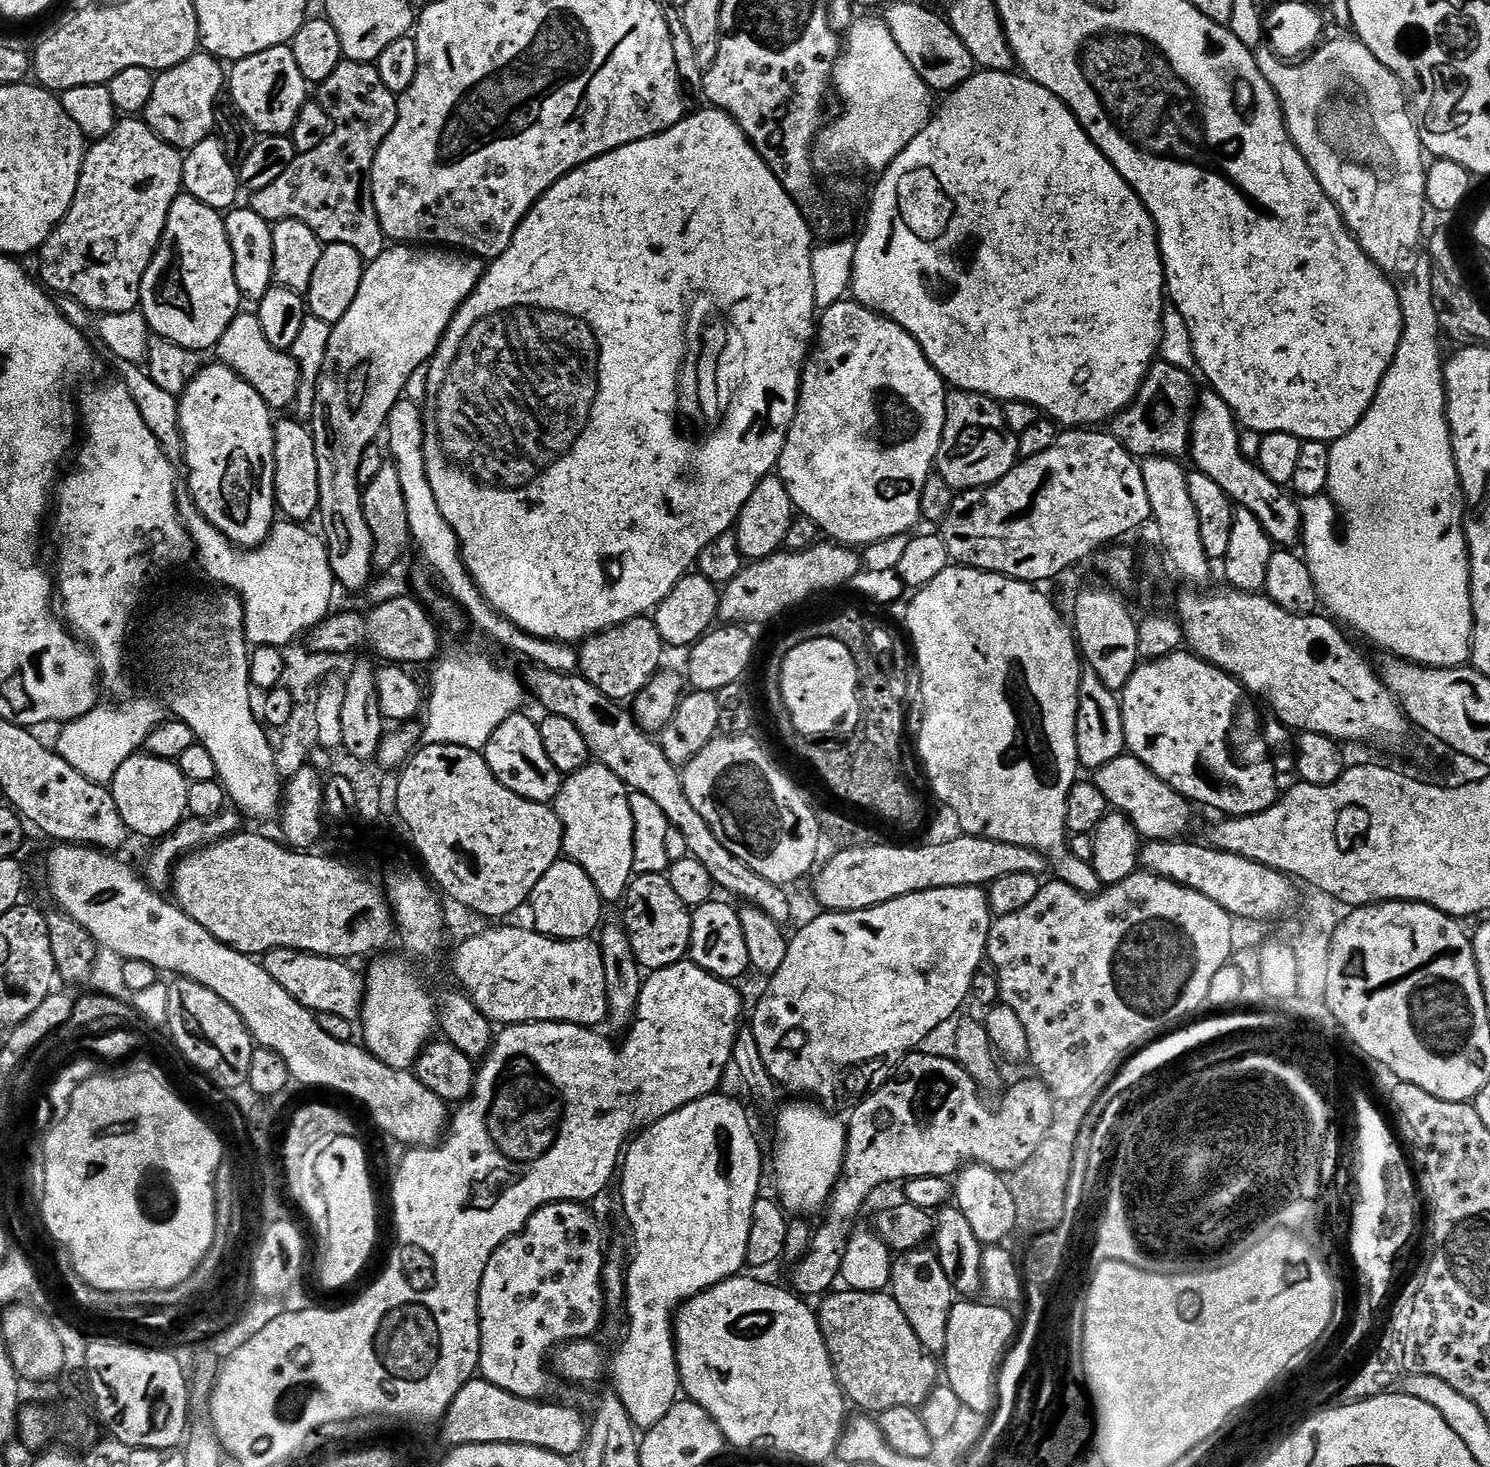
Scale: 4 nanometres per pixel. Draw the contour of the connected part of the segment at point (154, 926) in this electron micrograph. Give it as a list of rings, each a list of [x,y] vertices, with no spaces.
[[[57,843],[53,848],[56,849],[48,856],[48,892],[56,903],[53,905],[74,918],[74,922],[87,930],[101,949],[112,951],[122,961],[150,962],[157,973],[173,972],[173,977],[193,980],[206,986],[206,990],[214,990],[218,998],[230,1002],[230,1006],[238,1010],[242,1022],[248,1027],[248,1033],[259,1047],[274,1050],[274,1054],[282,1054],[282,1062],[286,1062],[295,1083],[313,1084],[316,1088],[333,1088],[336,1092],[353,1096],[358,1103],[365,1104],[372,1111],[372,1120],[381,1128],[385,1137],[393,1136],[407,1146],[432,1146],[441,1139],[445,1131],[444,1123],[447,1120],[449,1123],[450,1120],[449,1105],[431,1093],[411,1071],[383,1064],[359,1043],[330,1038],[319,1026],[314,1013],[303,1008],[294,997],[286,994],[286,990],[282,990],[282,986],[278,986],[278,982],[274,982],[274,978],[270,978],[270,974],[266,974],[259,959],[218,942],[218,938],[198,926],[198,922],[194,922],[194,918],[187,916],[171,899],[163,900],[160,897],[163,895],[157,889],[149,886],[141,877],[140,881],[130,865],[115,860],[112,857],[115,855],[83,844]]]

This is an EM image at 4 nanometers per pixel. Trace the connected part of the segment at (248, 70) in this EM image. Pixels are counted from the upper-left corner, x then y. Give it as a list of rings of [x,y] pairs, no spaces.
[[[283,44],[270,50],[262,50],[262,54],[250,54],[235,61],[231,68],[230,92],[232,88],[233,100],[231,103],[235,111],[243,119],[245,116],[257,128],[257,133],[264,136],[282,136],[291,133],[298,118],[298,110],[302,110],[302,106],[310,99],[310,85],[302,78],[302,70],[298,70],[298,62],[294,62],[291,47]]]

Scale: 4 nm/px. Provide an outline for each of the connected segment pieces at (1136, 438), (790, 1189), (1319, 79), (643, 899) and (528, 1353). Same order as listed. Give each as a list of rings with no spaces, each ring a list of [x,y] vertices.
[[[1157,359],[1149,368],[1135,400],[1110,421],[1110,431],[1131,456],[1170,456],[1184,458],[1190,452],[1190,423],[1198,391],[1192,385],[1192,372],[1178,369],[1168,362]]]
[[[807,1102],[808,1104],[788,1104],[776,1116],[776,1145],[772,1148],[772,1172],[776,1175],[776,1192],[778,1195],[778,1203],[785,1213],[788,1214],[808,1214],[806,1212],[816,1212],[827,1205],[833,1188],[836,1187],[836,1182],[840,1178],[840,1172],[844,1169],[844,1151],[846,1150],[846,1142],[848,1141],[848,1133],[846,1124],[843,1119],[839,1120],[839,1115],[833,1114],[829,1109],[821,1108],[815,1102]]]
[[[1352,34],[1340,36],[1337,40],[1330,41],[1329,44],[1321,43],[1311,55],[1299,62],[1285,62],[1268,46],[1255,49],[1254,55],[1266,82],[1270,82],[1274,94],[1280,100],[1280,109],[1284,112],[1284,124],[1288,127],[1288,136],[1295,142],[1302,158],[1306,158],[1306,162],[1312,173],[1318,178],[1322,190],[1336,203],[1336,209],[1344,217],[1349,232],[1355,236],[1362,246],[1362,250],[1379,268],[1383,268],[1385,273],[1392,274],[1392,271],[1419,246],[1420,235],[1424,232],[1424,212],[1426,213],[1426,153],[1416,129],[1414,113],[1410,107],[1410,100],[1406,95],[1404,84],[1393,72],[1386,70],[1386,66],[1382,66],[1382,62],[1378,62],[1378,58],[1374,58],[1374,54],[1370,54],[1368,47]]]
[[[633,875],[628,889],[624,892],[622,907],[622,927],[630,938],[634,958],[641,969],[657,972],[666,966],[674,966],[688,956],[693,909],[688,908],[686,902],[682,902],[682,898],[678,898],[674,886],[670,886],[667,875]]]
[[[561,1200],[559,1204],[547,1204],[546,1206],[542,1206],[534,1215],[528,1219],[528,1225],[525,1228],[515,1233],[508,1240],[504,1241],[502,1246],[498,1246],[494,1250],[494,1254],[490,1258],[490,1262],[486,1266],[486,1274],[482,1274],[482,1278],[480,1279],[480,1367],[478,1369],[479,1375],[483,1377],[485,1380],[489,1380],[491,1384],[494,1386],[498,1386],[502,1390],[506,1390],[510,1394],[514,1394],[518,1398],[526,1398],[527,1400],[540,1400],[541,1398],[547,1397],[544,1396],[548,1392],[548,1376],[550,1377],[549,1369],[546,1365],[549,1363],[550,1357],[553,1351],[560,1347],[561,1344],[572,1344],[573,1342],[577,1342],[576,1340],[584,1340],[587,1336],[592,1336],[596,1331],[600,1328],[600,1323],[604,1320],[604,1312],[606,1313],[606,1305],[604,1303],[604,1292],[602,1289],[602,1275],[604,1272],[604,1261],[606,1259],[606,1251],[604,1252],[604,1236],[600,1233],[600,1224],[595,1220],[594,1217],[591,1216],[590,1213],[587,1212],[585,1205],[580,1202],[573,1202],[571,1200]]]

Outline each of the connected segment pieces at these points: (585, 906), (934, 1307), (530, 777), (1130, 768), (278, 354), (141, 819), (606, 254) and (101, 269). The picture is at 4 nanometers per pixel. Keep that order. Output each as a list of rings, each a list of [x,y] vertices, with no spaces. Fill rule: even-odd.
[[[561,858],[554,866],[550,866],[550,870],[546,870],[546,874],[542,874],[538,886],[534,886],[530,897],[531,908],[531,923],[535,931],[543,936],[555,940],[586,940],[601,927],[600,915],[606,904],[601,900],[598,890],[594,890],[594,882],[590,882],[586,870],[572,860]]]
[[[923,1248],[901,1253],[892,1263],[889,1287],[898,1306],[901,1306],[906,1315],[907,1322],[913,1327],[914,1334],[922,1343],[924,1351],[935,1356],[943,1355],[949,1312],[956,1295],[935,1251]]]
[[[524,715],[508,716],[494,730],[494,734],[490,734],[490,740],[482,749],[482,755],[490,766],[494,778],[498,778],[498,782],[502,782],[502,786],[506,786],[506,790],[514,790],[514,794],[527,800],[551,805],[555,801],[556,795],[560,793],[562,774],[546,755],[546,750],[542,746],[539,723]]]
[[[1125,754],[1095,769],[1094,783],[1106,797],[1109,809],[1121,812],[1136,827],[1145,841],[1175,840],[1187,837],[1192,824],[1193,805],[1177,794],[1154,770],[1145,766],[1137,756]]]
[[[241,310],[232,319],[230,326],[226,326],[226,334],[216,343],[214,349],[215,359],[225,364],[234,374],[241,376],[262,398],[269,408],[291,409],[296,402],[296,392],[299,390],[300,370],[295,358],[288,352],[278,350],[266,342],[266,334],[262,334],[262,322],[256,316],[255,311]]]
[[[137,754],[126,758],[114,774],[110,791],[122,814],[122,822],[133,837],[145,836],[151,842],[171,834],[189,815],[187,792],[190,781],[185,778],[179,763],[174,760],[163,760],[157,756]]]
[[[704,106],[704,109],[702,109],[702,110],[701,110],[701,112],[696,112],[696,113],[694,113],[694,114],[693,114],[693,116],[692,116],[692,113],[691,113],[691,114],[688,114],[688,115],[685,115],[685,117],[684,117],[684,119],[683,119],[683,120],[679,120],[679,121],[678,121],[678,122],[677,122],[677,123],[676,123],[676,125],[674,125],[674,127],[672,127],[672,128],[671,128],[671,129],[670,129],[670,130],[666,130],[666,131],[665,131],[665,132],[663,132],[663,133],[662,133],[662,134],[658,134],[658,135],[657,135],[657,136],[651,136],[651,137],[650,137],[650,138],[646,138],[646,139],[645,139],[645,140],[639,140],[639,141],[638,141],[638,142],[634,142],[634,143],[633,143],[633,144],[627,144],[627,145],[626,145],[626,146],[622,146],[622,147],[621,147],[621,148],[619,148],[619,149],[618,149],[618,150],[614,150],[614,151],[613,151],[613,152],[607,152],[607,153],[606,153],[606,154],[602,154],[602,155],[601,155],[601,156],[599,156],[599,157],[598,157],[598,158],[594,158],[594,159],[593,159],[593,160],[591,160],[591,161],[590,161],[590,162],[586,162],[586,163],[585,163],[585,164],[583,164],[583,166],[582,166],[582,167],[580,167],[580,168],[576,168],[576,169],[574,169],[574,171],[572,171],[572,172],[571,172],[571,173],[570,173],[570,174],[566,174],[566,175],[565,175],[565,176],[564,176],[564,177],[563,177],[563,178],[562,178],[562,179],[560,179],[560,180],[559,180],[559,181],[558,181],[558,182],[554,182],[554,186],[550,186],[550,190],[546,190],[546,194],[542,194],[542,198],[541,198],[541,199],[540,199],[540,200],[537,200],[537,202],[536,202],[536,207],[535,207],[535,208],[532,208],[532,209],[531,209],[531,210],[530,210],[530,211],[528,211],[528,213],[526,213],[526,215],[525,215],[525,216],[524,216],[524,221],[523,221],[523,222],[522,222],[522,223],[520,223],[520,225],[519,225],[519,226],[518,226],[518,230],[517,230],[517,231],[516,231],[516,233],[515,233],[515,234],[514,234],[514,238],[513,238],[513,239],[512,239],[512,241],[511,241],[511,242],[510,242],[510,246],[509,246],[509,247],[508,247],[508,248],[507,248],[507,250],[506,250],[506,251],[504,251],[504,253],[503,253],[503,254],[502,254],[502,255],[501,255],[501,256],[498,256],[498,257],[495,257],[495,259],[493,259],[493,260],[492,260],[492,261],[491,261],[491,263],[489,263],[489,264],[488,264],[488,265],[487,265],[487,267],[485,267],[485,270],[484,270],[484,276],[483,276],[483,278],[482,278],[482,279],[481,279],[481,280],[480,280],[480,281],[478,281],[478,283],[476,283],[476,288],[475,288],[475,289],[474,289],[474,291],[473,291],[473,292],[471,292],[471,294],[470,294],[470,295],[469,295],[469,296],[467,296],[467,297],[466,297],[466,298],[465,298],[465,300],[464,300],[464,301],[463,301],[463,302],[462,302],[462,306],[461,306],[461,307],[460,307],[460,309],[458,309],[458,310],[457,310],[457,311],[456,311],[456,313],[455,313],[455,314],[454,314],[454,318],[453,318],[453,319],[452,319],[452,321],[451,321],[451,322],[450,322],[450,326],[449,326],[449,327],[448,327],[448,328],[447,328],[447,329],[446,329],[446,330],[445,330],[445,332],[444,332],[444,337],[443,337],[443,338],[441,338],[441,340],[440,340],[440,344],[439,344],[439,345],[438,345],[438,347],[436,347],[436,353],[435,353],[435,354],[433,354],[433,356],[432,356],[432,359],[431,359],[431,361],[430,361],[430,363],[429,363],[429,364],[428,364],[428,365],[427,365],[427,368],[426,368],[426,371],[427,371],[427,373],[428,373],[428,381],[427,381],[427,382],[426,382],[426,390],[425,390],[425,391],[424,391],[424,399],[423,399],[423,401],[422,401],[422,411],[423,411],[423,413],[424,413],[424,454],[425,454],[425,456],[426,456],[426,468],[425,468],[425,470],[426,470],[426,478],[427,478],[427,479],[428,479],[428,482],[429,482],[429,484],[430,484],[430,490],[431,490],[431,491],[432,491],[432,493],[433,493],[433,494],[434,494],[434,502],[438,502],[438,510],[442,510],[442,518],[446,518],[446,522],[450,522],[450,526],[451,526],[451,527],[452,527],[452,529],[453,529],[453,530],[454,530],[454,534],[455,534],[455,535],[456,535],[456,537],[457,537],[457,539],[459,539],[459,540],[460,540],[460,557],[461,557],[461,558],[463,558],[463,560],[464,560],[464,565],[465,565],[465,566],[466,566],[466,570],[467,570],[467,571],[468,571],[468,573],[469,573],[469,574],[470,574],[470,575],[471,575],[471,576],[472,576],[472,580],[473,580],[473,582],[475,582],[475,583],[476,583],[476,587],[477,587],[477,588],[479,588],[479,590],[480,590],[480,592],[481,592],[481,594],[482,594],[482,595],[484,595],[484,597],[486,597],[486,598],[487,598],[487,600],[488,600],[488,605],[489,605],[489,606],[491,606],[491,607],[492,607],[492,608],[493,608],[493,610],[495,610],[495,612],[498,612],[498,613],[500,613],[500,615],[501,615],[501,616],[503,616],[503,617],[504,617],[504,619],[505,619],[505,620],[509,620],[509,621],[510,621],[510,623],[511,623],[511,624],[512,624],[512,625],[514,625],[514,627],[516,627],[516,628],[521,628],[521,629],[522,629],[522,630],[523,630],[523,632],[529,632],[529,634],[530,634],[530,635],[531,635],[531,636],[536,636],[536,637],[537,637],[537,638],[539,638],[539,639],[540,639],[540,640],[558,640],[558,641],[561,641],[561,642],[583,642],[583,641],[585,641],[585,640],[587,640],[587,639],[588,639],[588,637],[589,637],[589,636],[596,636],[596,635],[597,635],[597,633],[599,633],[599,632],[604,632],[604,631],[605,631],[605,630],[606,630],[606,629],[607,629],[607,628],[616,628],[616,627],[618,627],[618,625],[619,625],[619,624],[621,624],[621,623],[622,623],[622,622],[626,622],[626,621],[627,621],[627,620],[632,620],[632,619],[634,619],[634,617],[636,617],[636,616],[643,616],[643,615],[645,615],[645,614],[652,614],[652,613],[655,613],[655,611],[656,611],[656,607],[658,607],[658,605],[659,605],[659,604],[661,604],[661,603],[662,603],[662,602],[663,602],[663,601],[664,601],[664,599],[665,599],[665,598],[666,598],[666,594],[670,594],[670,590],[674,590],[674,586],[678,586],[678,582],[679,582],[679,581],[680,581],[680,579],[682,579],[682,578],[683,578],[683,577],[684,577],[684,576],[687,576],[687,575],[689,575],[689,573],[691,573],[691,572],[692,572],[692,571],[693,571],[693,569],[695,569],[695,568],[696,568],[696,559],[698,559],[698,558],[699,558],[699,557],[700,557],[700,555],[701,555],[701,554],[702,554],[702,550],[706,550],[706,546],[710,546],[710,542],[714,542],[714,538],[718,538],[718,537],[719,537],[719,536],[721,536],[721,535],[722,535],[722,534],[726,534],[726,533],[727,533],[727,532],[731,532],[731,531],[733,531],[733,528],[734,528],[734,525],[735,525],[735,523],[736,523],[736,520],[737,520],[737,519],[738,519],[738,518],[739,518],[739,517],[740,517],[740,511],[742,511],[742,510],[743,510],[743,508],[744,508],[744,507],[745,507],[745,506],[746,506],[746,502],[747,502],[747,501],[748,501],[748,499],[749,499],[749,498],[750,498],[750,494],[754,494],[754,490],[755,490],[755,489],[756,489],[756,487],[757,487],[757,486],[759,486],[759,484],[761,484],[761,483],[762,483],[762,481],[764,481],[764,479],[765,479],[765,478],[767,478],[767,477],[768,477],[768,476],[771,476],[771,475],[773,475],[773,472],[774,472],[774,469],[775,469],[775,468],[776,468],[776,467],[777,467],[777,465],[779,465],[779,462],[780,462],[780,455],[781,455],[781,454],[782,454],[782,446],[786,446],[786,434],[787,434],[787,433],[788,433],[788,427],[789,427],[789,426],[791,426],[791,424],[792,424],[792,423],[793,423],[793,422],[794,422],[794,414],[795,414],[795,413],[796,413],[796,403],[797,403],[797,402],[798,402],[798,398],[799,398],[799,397],[800,397],[800,375],[802,375],[802,373],[804,373],[804,362],[805,362],[805,360],[807,360],[807,359],[808,359],[808,354],[809,354],[809,351],[810,351],[810,349],[811,349],[811,347],[812,347],[812,345],[813,345],[813,343],[814,343],[814,337],[815,337],[815,335],[816,335],[816,329],[817,329],[817,327],[818,327],[818,324],[817,324],[817,321],[816,321],[816,319],[817,319],[817,316],[818,316],[818,309],[817,309],[817,306],[816,306],[816,303],[815,303],[815,302],[814,302],[814,280],[813,280],[813,278],[812,278],[812,253],[813,253],[813,251],[814,251],[814,243],[813,243],[813,244],[812,244],[812,236],[813,236],[813,237],[814,237],[814,229],[813,229],[813,227],[812,227],[812,225],[811,225],[811,224],[809,224],[809,223],[808,223],[808,218],[807,218],[807,215],[806,215],[806,212],[805,212],[805,209],[803,209],[803,208],[801,208],[801,207],[800,207],[800,205],[799,205],[799,204],[797,204],[797,202],[796,202],[796,199],[795,199],[795,198],[793,198],[793,196],[791,196],[791,194],[789,194],[789,192],[787,192],[787,190],[785,190],[785,188],[784,188],[784,187],[783,187],[783,186],[782,186],[782,182],[778,182],[778,178],[774,178],[774,174],[773,174],[773,173],[772,173],[772,171],[770,171],[770,170],[769,170],[769,168],[768,168],[768,167],[767,167],[767,166],[766,166],[766,162],[765,162],[765,161],[764,161],[764,160],[763,160],[763,159],[762,159],[762,157],[760,157],[760,155],[759,155],[759,154],[758,154],[758,150],[754,150],[754,146],[753,146],[753,145],[752,145],[752,144],[751,144],[751,143],[750,143],[750,142],[749,142],[749,141],[748,141],[748,139],[747,139],[747,138],[746,138],[746,134],[745,134],[745,133],[744,133],[744,132],[741,132],[741,130],[740,130],[740,127],[739,127],[739,126],[737,126],[737,125],[736,125],[736,123],[735,123],[735,122],[734,122],[734,121],[733,121],[733,120],[732,120],[732,117],[731,117],[731,116],[728,116],[728,115],[727,115],[727,114],[726,114],[726,113],[725,113],[725,112],[724,112],[724,111],[723,111],[723,110],[722,110],[722,109],[720,109],[720,108],[713,108],[713,107],[711,107],[711,106]],[[680,324],[740,324],[740,332],[744,332],[744,340],[748,340],[748,384],[744,384],[744,392],[740,392],[740,400],[736,400],[736,408],[732,408],[732,416],[728,416],[728,428],[724,428],[724,432],[720,432],[720,436],[716,436],[716,440],[712,440],[712,444],[700,444],[700,448],[696,448],[696,444],[680,444],[680,440],[676,440],[676,438],[678,438],[678,434],[702,434],[702,414],[712,414],[712,410],[716,410],[716,408],[718,408],[718,402],[714,402],[714,366],[716,366],[716,364],[722,364],[722,354],[720,354],[720,362],[718,362],[718,348],[720,348],[720,346],[722,346],[722,342],[724,342],[724,336],[696,336],[696,338],[694,338],[694,354],[692,354],[692,356],[690,356],[690,354],[688,354],[688,352],[690,352],[690,348],[688,348],[688,344],[690,344],[690,342],[688,342],[688,326],[686,326],[686,328],[684,328],[684,330],[682,330],[682,356],[680,356],[680,360],[678,360],[678,364],[676,364],[676,352],[680,352]],[[706,399],[707,399],[707,400],[708,400],[708,404],[707,404],[707,406],[710,406],[710,412],[703,412],[703,411],[704,411],[704,407],[705,407],[705,406],[706,406]]]
[[[124,118],[114,126],[114,130],[110,130],[110,134],[106,134],[106,138],[95,141],[85,151],[84,165],[80,171],[78,178],[78,190],[74,194],[74,202],[70,206],[70,210],[62,218],[62,222],[53,230],[46,238],[44,245],[38,249],[38,257],[40,256],[40,276],[43,287],[49,293],[55,294],[57,297],[69,296],[72,300],[77,300],[84,308],[89,308],[95,314],[124,314],[126,312],[134,312],[140,306],[140,291],[142,290],[142,278],[146,274],[146,270],[150,266],[150,262],[154,258],[156,248],[160,244],[160,239],[164,233],[164,227],[168,221],[170,214],[170,206],[176,201],[176,197],[181,195],[184,187],[184,156],[181,149],[173,148],[167,144],[152,127],[140,118]]]

